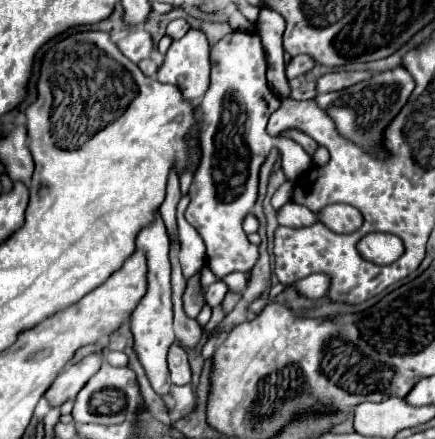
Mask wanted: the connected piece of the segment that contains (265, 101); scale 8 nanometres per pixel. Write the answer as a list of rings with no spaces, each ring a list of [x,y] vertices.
[[[232,32],[222,38],[210,52],[212,56],[212,74],[208,92],[200,104],[202,116],[202,132],[200,132],[200,164],[194,172],[194,180],[190,186],[190,204],[186,208],[186,220],[198,230],[208,250],[210,270],[222,278],[234,270],[248,272],[258,260],[258,246],[250,244],[244,230],[242,220],[252,210],[258,198],[258,168],[268,158],[270,150],[277,148],[282,154],[282,170],[288,180],[295,181],[312,167],[312,158],[290,138],[272,138],[266,134],[266,122],[274,110],[280,108],[280,98],[268,88],[266,82],[266,50],[260,42],[260,36],[254,32]]]

